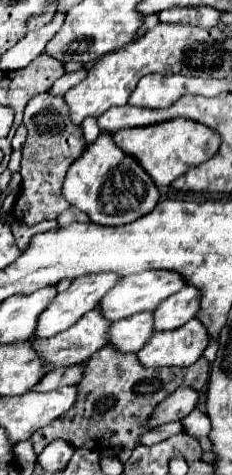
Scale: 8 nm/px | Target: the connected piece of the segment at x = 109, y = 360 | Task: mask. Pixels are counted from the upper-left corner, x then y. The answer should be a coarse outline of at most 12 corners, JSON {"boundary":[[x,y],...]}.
{"boundary":[[104,346],[84,364],[78,402],[32,434],[98,452],[134,448],[156,404],[200,392],[210,366],[144,368]]}

